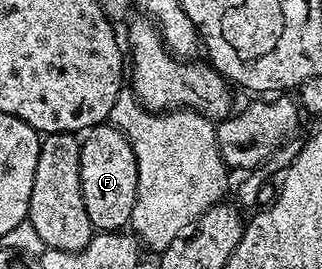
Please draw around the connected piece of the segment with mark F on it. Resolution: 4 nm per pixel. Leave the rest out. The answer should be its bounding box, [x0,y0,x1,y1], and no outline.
[81,123,139,230]

